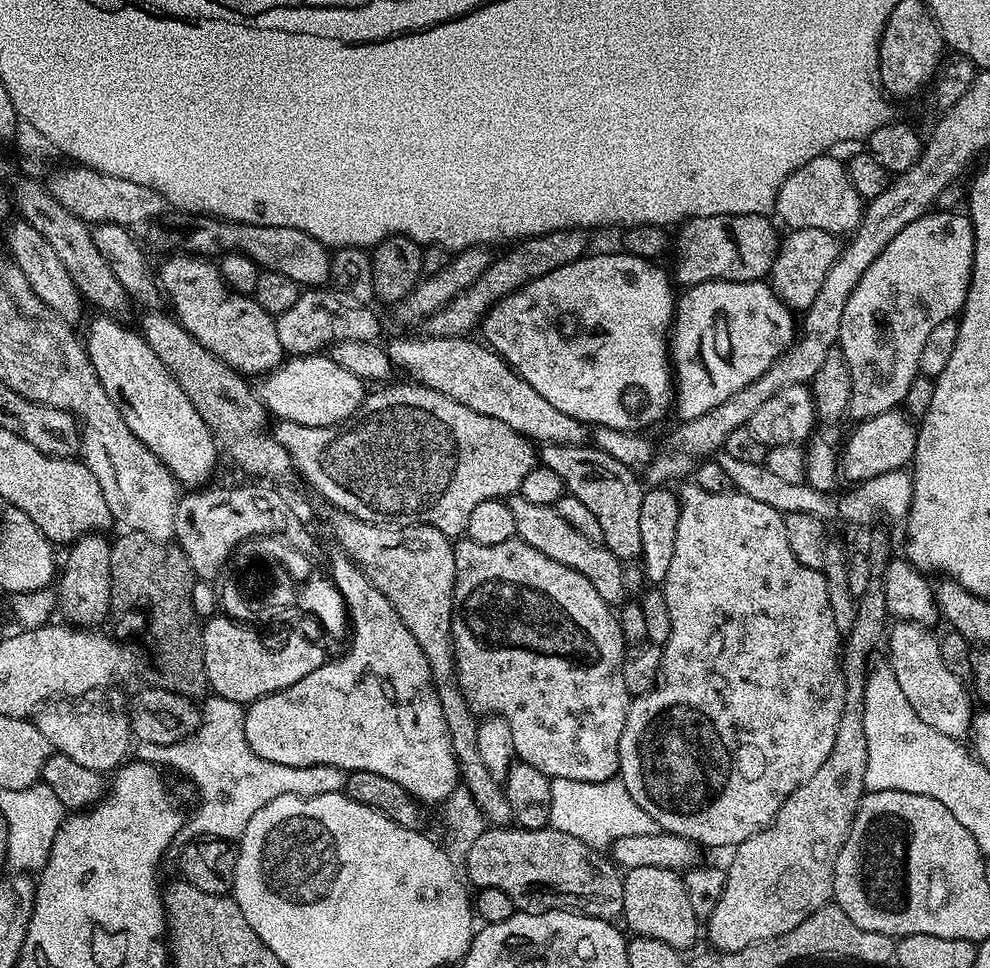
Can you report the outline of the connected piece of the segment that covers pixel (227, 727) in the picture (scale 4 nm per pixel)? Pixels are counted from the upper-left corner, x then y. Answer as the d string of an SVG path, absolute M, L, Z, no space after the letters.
M209 695L201 705L200 727L189 737L178 744L142 743L134 748L135 757L144 763L159 767L170 766L172 769L190 778L198 794L198 804L194 812L196 832L206 836L217 836L220 839L236 840L247 821L266 803L282 794L296 793L299 796L317 797L318 794L330 794L343 791L345 771L329 764L314 764L306 767L285 766L278 762L269 762L258 758L246 742L244 732L245 709L234 703L232 699Z

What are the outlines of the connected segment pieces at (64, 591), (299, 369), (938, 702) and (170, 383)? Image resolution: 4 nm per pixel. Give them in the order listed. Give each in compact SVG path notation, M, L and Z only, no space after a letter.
M89 532L67 545L68 557L64 569L59 569L60 594L58 593L58 612L69 625L91 629L109 619L108 598L110 596L110 550L109 537L100 532Z
M326 354L293 355L267 373L259 381L259 384L258 399L271 415L272 412L276 415L277 421L289 420L290 422L298 422L302 426L340 424L347 416L352 416L356 412L356 407L364 401L366 395L365 381L360 380L354 374L350 374L350 370L342 370L342 366L338 366Z
M908 620L893 623L887 629L888 664L892 667L890 675L898 678L898 686L902 686L906 702L914 706L918 718L922 718L926 726L934 726L934 730L953 738L967 737L974 715L969 689L961 677L946 670L939 654L939 639L928 632L931 631L925 625L912 624Z
M96 314L88 324L86 351L98 382L112 405L122 414L126 426L169 468L184 486L204 486L216 468L218 444L202 422L198 410L186 398L182 386L158 362L139 331L123 328L108 314Z

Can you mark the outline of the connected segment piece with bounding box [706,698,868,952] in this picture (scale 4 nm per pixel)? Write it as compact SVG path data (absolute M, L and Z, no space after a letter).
M844 698L844 713L836 727L836 737L830 758L822 762L818 774L810 778L778 810L767 828L746 838L746 842L735 845L731 853L732 861L726 864L724 889L706 918L708 940L717 952L742 950L763 940L773 940L775 936L794 930L812 912L825 907L833 899L832 883L836 873L836 859L852 828L852 820L864 795L864 771L866 770L866 734L862 726L862 705L850 698Z

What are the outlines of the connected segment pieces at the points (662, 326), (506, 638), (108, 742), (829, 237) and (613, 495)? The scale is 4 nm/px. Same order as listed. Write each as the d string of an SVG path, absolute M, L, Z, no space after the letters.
M615 250L616 252L604 252L601 256L585 254L576 261L571 261L549 273L542 274L536 280L530 281L524 288L520 288L511 296L504 296L496 304L484 313L482 329L484 328L483 343L492 351L499 354L512 371L518 373L523 380L530 382L534 390L550 406L562 410L562 414L570 414L570 418L580 420L585 426L597 428L613 428L623 432L644 430L647 424L660 420L664 411L669 411L670 403L674 398L674 376L670 371L670 325L674 315L674 292L672 296L673 281L659 267L659 263L643 260L637 256L631 256L627 250Z
M460 538L454 544L456 563L456 585L452 591L452 652L456 655L454 679L468 705L477 713L500 716L510 728L514 738L514 750L521 761L534 770L542 770L550 778L570 778L578 782L606 782L617 779L620 771L620 739L622 726L626 726L626 714L630 695L623 684L623 666L626 659L626 641L617 613L598 596L594 586L573 568L562 566L546 554L538 554L519 538L498 542L498 546L482 546L467 538Z
M99 689L91 695L90 700L92 702L90 703L86 702L87 700L81 702L56 700L41 707L36 716L37 728L43 734L43 737L46 738L49 747L53 751L66 754L75 763L80 763L81 766L101 774L107 773L106 770L109 770L109 772L115 771L125 761L126 757L124 756L127 750L129 753L132 742L125 701L123 698L121 700L120 697L110 693L109 689Z
M793 228L789 236L779 241L776 257L770 273L772 293L784 303L787 308L803 310L814 302L818 290L822 286L822 278L830 270L830 266L838 255L837 237L826 230L817 228Z
M587 443L541 444L538 448L538 460L543 467L554 470L554 474L562 478L567 495L578 498L578 502L584 503L586 510L590 510L590 514L598 518L600 540L605 548L612 551L623 562L635 561L641 550L638 514L642 511L642 498L645 494L645 489L640 488L635 474L632 473L635 471L629 465L618 462L618 458L610 458L610 454L606 454L601 448L589 446Z

